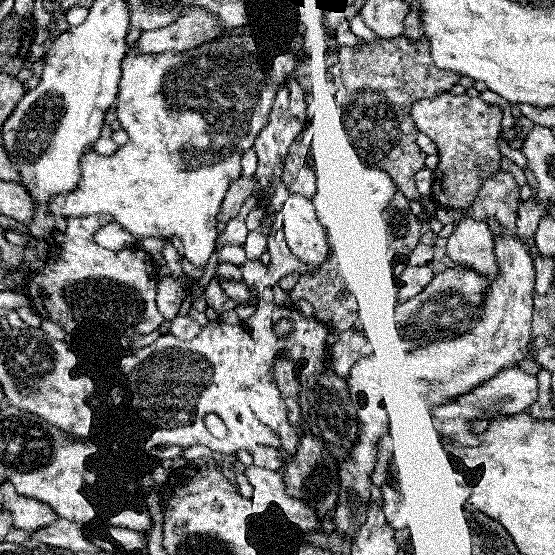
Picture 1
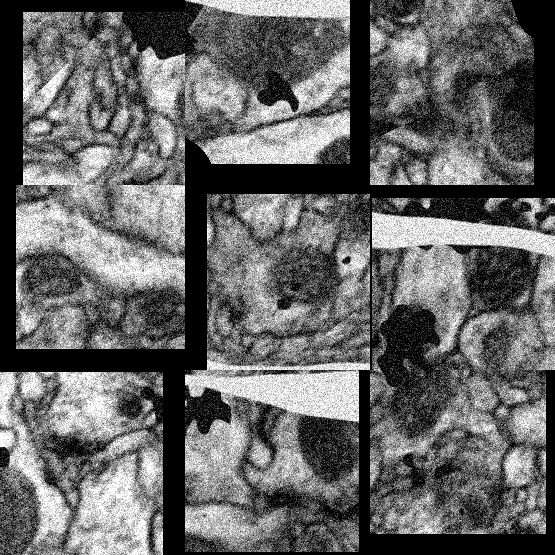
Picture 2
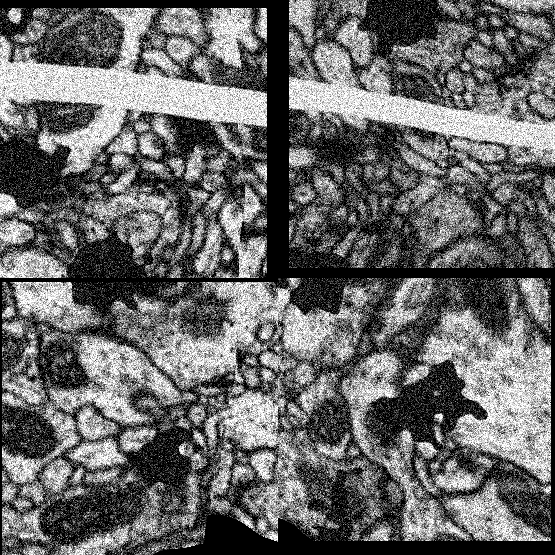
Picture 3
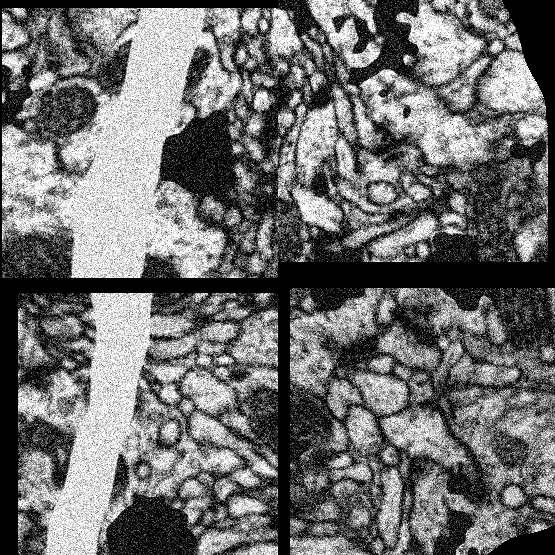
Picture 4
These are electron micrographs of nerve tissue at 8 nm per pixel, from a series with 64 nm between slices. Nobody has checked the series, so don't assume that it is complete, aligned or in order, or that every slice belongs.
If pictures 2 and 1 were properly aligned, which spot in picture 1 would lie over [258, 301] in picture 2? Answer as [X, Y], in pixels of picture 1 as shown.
[357, 80]

